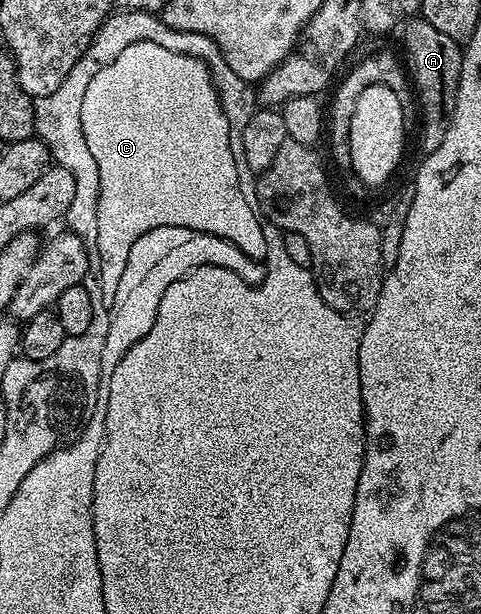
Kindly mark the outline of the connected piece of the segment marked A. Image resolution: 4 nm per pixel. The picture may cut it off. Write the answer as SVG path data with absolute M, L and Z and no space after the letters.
M420 17L414 18L404 28L404 31L405 55L403 54L403 59L407 64L407 75L411 80L412 90L415 92L415 103L417 99L418 105L421 106L422 152L428 153L439 149L439 145L443 145L443 137L447 133L453 116L461 76L463 47L462 44L451 41L451 37L439 33L439 29L427 25L427 21Z

